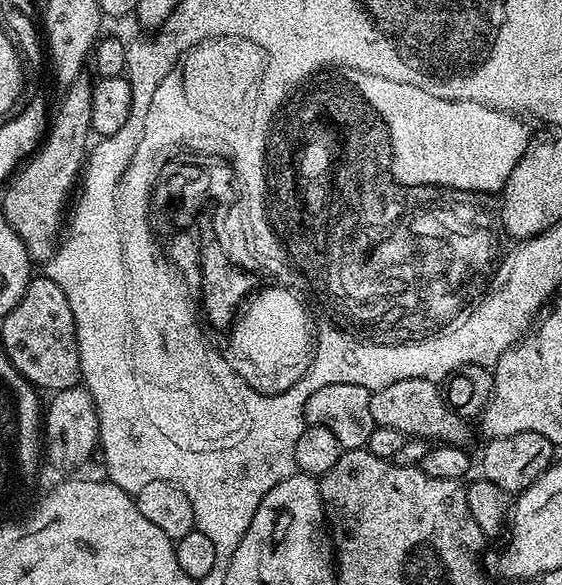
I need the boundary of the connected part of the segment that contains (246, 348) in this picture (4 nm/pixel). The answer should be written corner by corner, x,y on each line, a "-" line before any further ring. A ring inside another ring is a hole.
265,287
254,296
243,297
243,307
238,310
237,320
230,329
234,333
230,364
246,378
255,396
258,392
284,392
296,382
308,362
308,354
314,354
319,343
314,324
306,322
298,302
286,292
269,291

